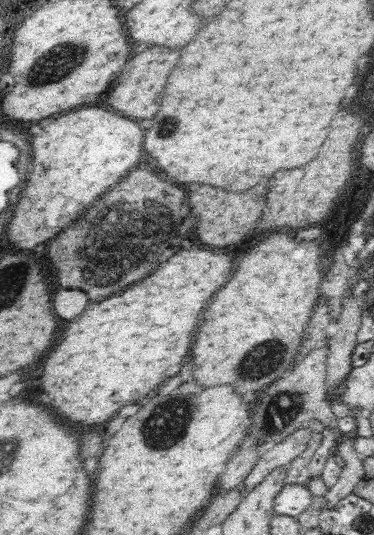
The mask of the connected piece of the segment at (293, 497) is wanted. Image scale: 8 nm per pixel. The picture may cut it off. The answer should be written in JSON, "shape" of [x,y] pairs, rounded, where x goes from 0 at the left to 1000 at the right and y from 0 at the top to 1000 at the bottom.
{"shape":[[[791,901],[759,907],[738,929],[733,953],[738,961],[794,964],[813,957],[840,935],[834,916],[821,901]]]}

